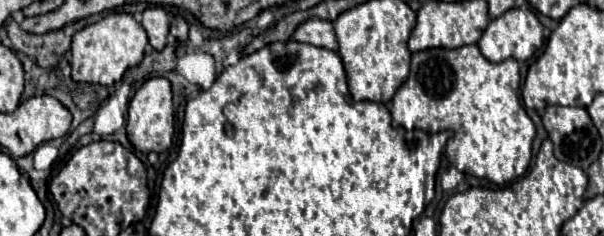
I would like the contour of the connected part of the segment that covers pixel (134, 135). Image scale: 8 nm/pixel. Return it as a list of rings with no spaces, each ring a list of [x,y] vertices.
[[[155,76],[147,78],[143,86],[135,92],[129,102],[129,116],[127,116],[127,136],[135,150],[149,154],[149,152],[165,152],[171,146],[173,138],[173,96],[167,78]]]

